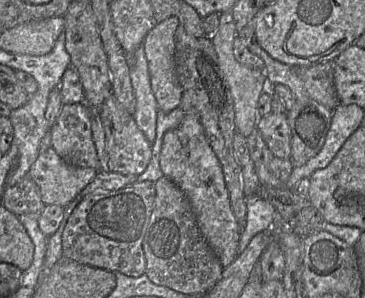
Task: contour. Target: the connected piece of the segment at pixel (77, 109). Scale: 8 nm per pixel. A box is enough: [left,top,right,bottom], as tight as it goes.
[50,102,101,170]

